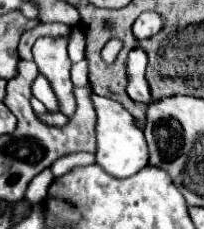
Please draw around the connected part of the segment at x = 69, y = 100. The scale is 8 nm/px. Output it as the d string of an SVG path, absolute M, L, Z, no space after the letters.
M69 36L39 38L33 44L33 60L39 72L49 80L59 102L59 112L71 118L75 114L77 102L73 94L73 82L69 76L71 62L67 58L67 44L69 44Z

